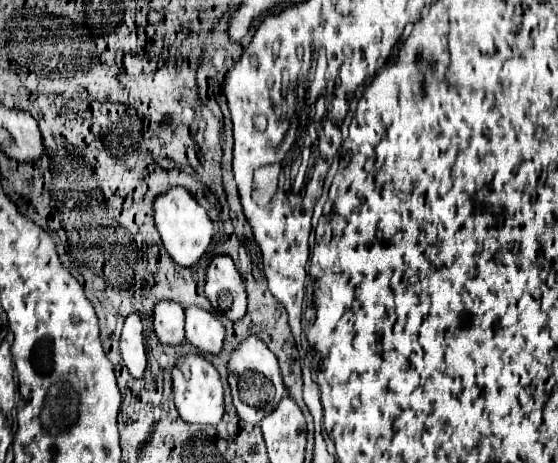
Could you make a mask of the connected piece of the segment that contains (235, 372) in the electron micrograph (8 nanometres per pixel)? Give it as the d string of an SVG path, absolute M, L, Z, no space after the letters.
M248 334L244 340L238 342L238 346L230 354L230 362L228 362L226 370L228 370L228 382L232 388L234 406L240 414L240 418L244 418L246 422L256 424L258 420L252 420L252 406L248 406L240 398L242 376L246 376L248 372L256 372L256 374L264 376L274 386L274 398L280 398L286 392L276 356L270 352L270 348L256 334Z

